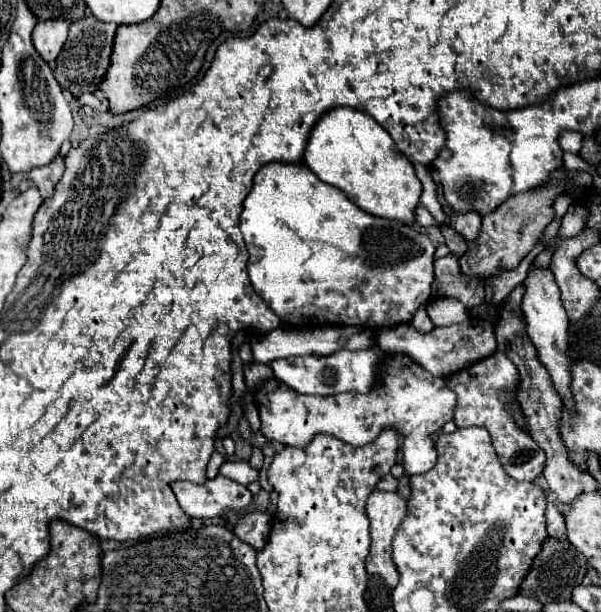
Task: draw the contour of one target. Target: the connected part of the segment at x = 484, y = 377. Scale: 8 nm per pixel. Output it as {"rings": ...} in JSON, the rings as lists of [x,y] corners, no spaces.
{"rings":[[[497,351],[491,357],[481,359],[471,367],[447,377],[447,385],[457,393],[457,399],[459,399],[455,409],[455,419],[453,419],[455,425],[487,429],[505,473],[517,481],[535,481],[543,473],[545,451],[541,451],[541,447],[533,443],[527,431],[517,431],[517,427],[513,427],[513,423],[505,419],[505,409],[501,407],[501,401],[499,401],[501,389],[513,391],[517,387],[517,369],[513,367],[513,363],[509,363],[507,355],[501,355],[501,351]]]}

